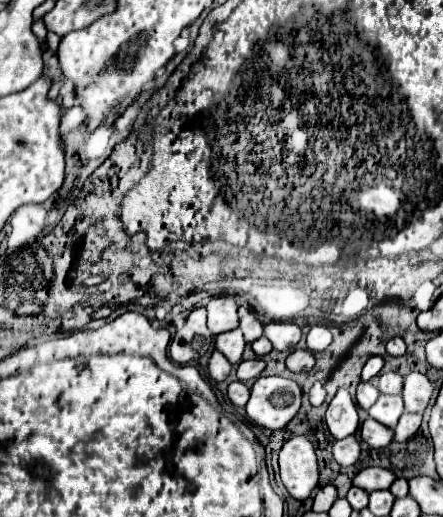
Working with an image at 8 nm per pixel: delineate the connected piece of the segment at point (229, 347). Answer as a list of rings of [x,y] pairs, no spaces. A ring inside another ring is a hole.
[[[233,329],[229,333],[221,333],[215,337],[215,349],[219,349],[233,365],[241,361],[243,349],[245,349],[245,339],[239,329]]]

